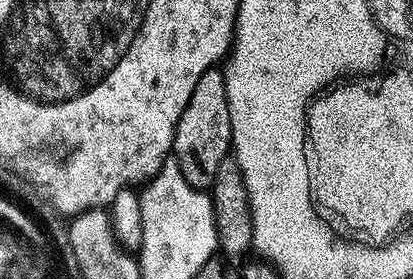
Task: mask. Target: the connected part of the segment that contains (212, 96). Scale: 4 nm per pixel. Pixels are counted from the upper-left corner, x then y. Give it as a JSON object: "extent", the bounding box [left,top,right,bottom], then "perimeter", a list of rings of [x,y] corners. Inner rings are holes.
{"extent":[172,69,232,188],"perimeter":[[[214,69],[203,73],[191,92],[191,101],[187,101],[187,109],[183,109],[183,117],[179,117],[175,137],[173,138],[172,154],[175,162],[187,177],[192,187],[212,188],[215,172],[219,170],[219,161],[230,154],[232,141],[231,117],[227,105],[227,85],[225,72]]]}

